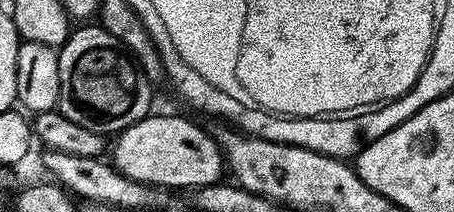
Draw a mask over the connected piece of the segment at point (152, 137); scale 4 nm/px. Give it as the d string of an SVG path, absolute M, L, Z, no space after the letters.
M149 114L144 119L123 128L115 137L116 145L111 145L111 163L116 171L126 178L137 180L139 184L151 184L161 190L189 188L195 190L215 184L225 175L226 165L215 135L203 132L192 120L184 116L155 116Z

